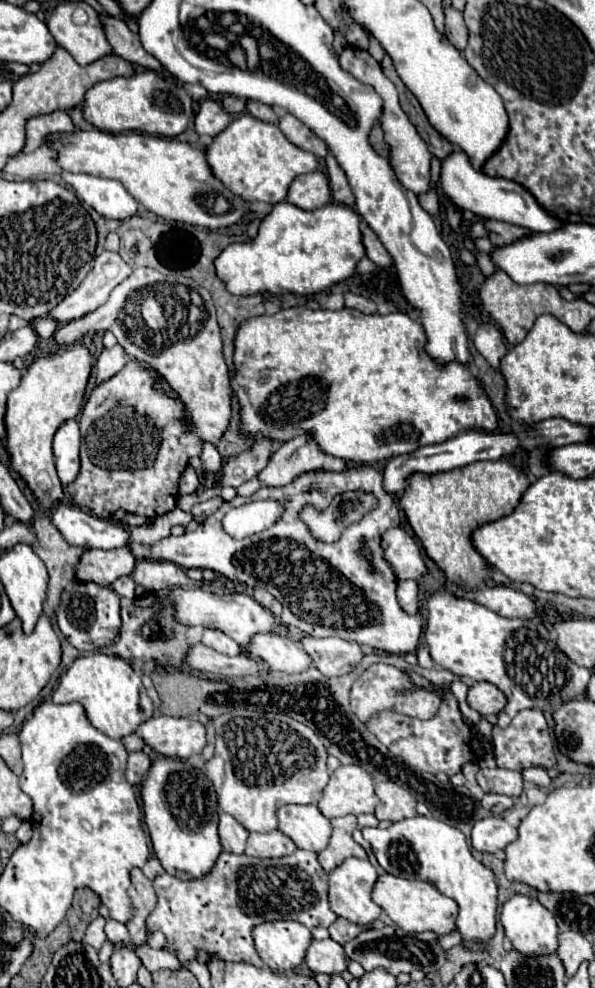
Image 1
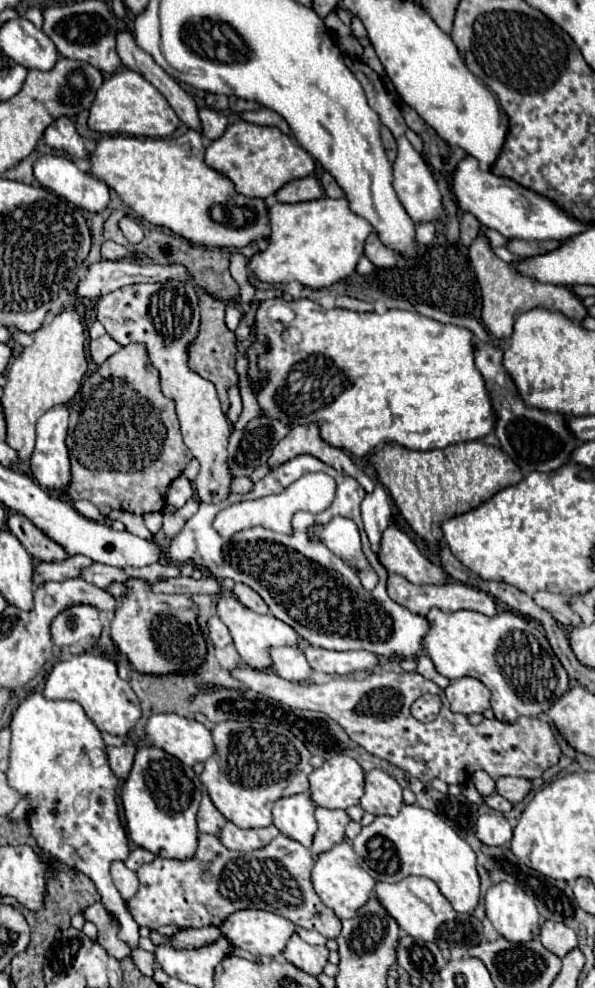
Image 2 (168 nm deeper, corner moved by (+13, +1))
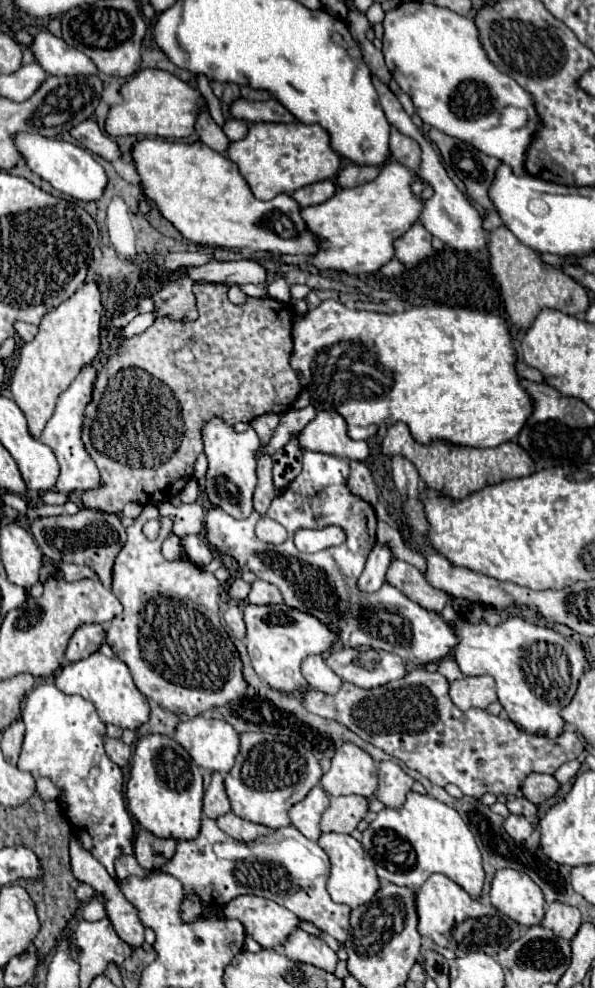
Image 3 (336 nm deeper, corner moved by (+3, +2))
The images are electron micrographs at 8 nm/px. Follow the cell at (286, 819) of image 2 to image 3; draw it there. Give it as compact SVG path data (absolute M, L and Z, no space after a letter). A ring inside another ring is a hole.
M315 786L315 790L311 790L311 794L307 794L305 800L297 802L291 810L289 810L289 818L291 824L307 838L317 840L321 836L319 830L319 822L321 822L321 814L327 810L329 806L329 796L321 786Z

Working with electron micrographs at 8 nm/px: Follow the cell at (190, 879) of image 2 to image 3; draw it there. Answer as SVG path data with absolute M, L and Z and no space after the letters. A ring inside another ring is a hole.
M203 818L199 836L193 840L179 840L175 858L171 858L171 862L167 862L167 866L163 866L161 870L181 880L185 892L199 894L205 904L213 900L217 906L223 906L241 894L263 896L289 908L299 920L311 922L313 926L331 934L339 942L347 940L351 908L333 902L329 892L325 890L329 874L329 858L323 852L323 848L319 848L317 842L305 838L295 826L287 826L255 840L253 844L243 844L243 854L231 860L221 858L213 852L215 842L235 844L235 840L227 836L217 826L215 820Z

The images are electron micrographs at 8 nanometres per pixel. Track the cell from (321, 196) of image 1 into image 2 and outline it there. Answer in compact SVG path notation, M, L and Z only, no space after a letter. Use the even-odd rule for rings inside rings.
M311 175L311 177L303 177L303 179L295 179L285 183L285 187L281 187L275 197L281 203L301 203L301 201L313 201L319 199L323 195L319 181Z

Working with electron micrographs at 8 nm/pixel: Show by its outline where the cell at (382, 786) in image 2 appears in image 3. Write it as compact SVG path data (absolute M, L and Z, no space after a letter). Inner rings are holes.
M385 760L379 762L379 790L377 798L387 806L387 808L399 808L405 802L407 792L413 786L413 778L403 772L403 768L393 762Z

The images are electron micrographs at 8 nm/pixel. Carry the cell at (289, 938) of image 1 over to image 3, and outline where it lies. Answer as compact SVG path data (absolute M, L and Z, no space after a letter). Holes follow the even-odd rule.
M241 894L227 902L221 910L227 918L237 918L245 926L247 936L263 948L281 946L299 926L299 918L291 910L253 894Z

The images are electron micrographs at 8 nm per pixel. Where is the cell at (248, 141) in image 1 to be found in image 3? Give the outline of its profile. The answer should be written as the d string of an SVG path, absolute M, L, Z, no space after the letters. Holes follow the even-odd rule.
M251 124L247 136L239 142L231 142L227 156L237 164L251 192L259 200L273 198L277 194L293 194L295 190L321 182L335 180L341 166L341 156L331 148L331 138L319 124Z

